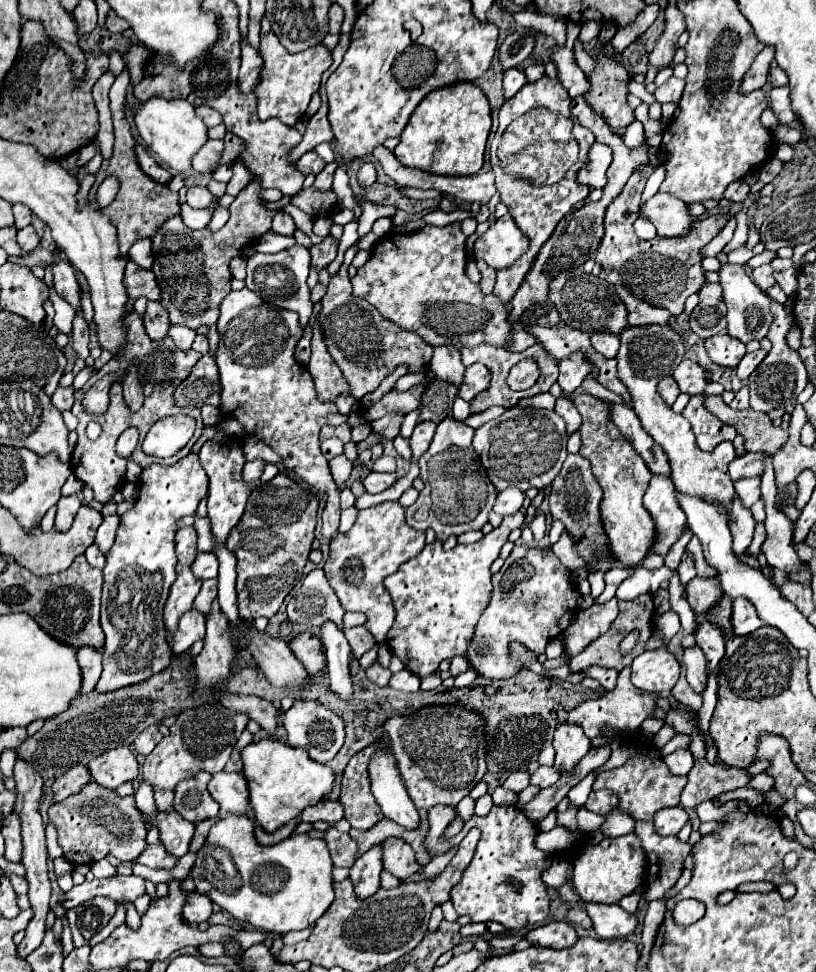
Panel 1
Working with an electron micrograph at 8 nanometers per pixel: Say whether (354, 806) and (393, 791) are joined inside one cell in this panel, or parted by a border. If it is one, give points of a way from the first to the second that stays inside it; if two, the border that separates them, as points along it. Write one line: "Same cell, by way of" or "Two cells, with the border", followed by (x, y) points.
Two cells, with the border (386, 818), (381, 811), (381, 807), (376, 802), (375, 796), (372, 794), (368, 768), (372, 756), (378, 750), (387, 748)

